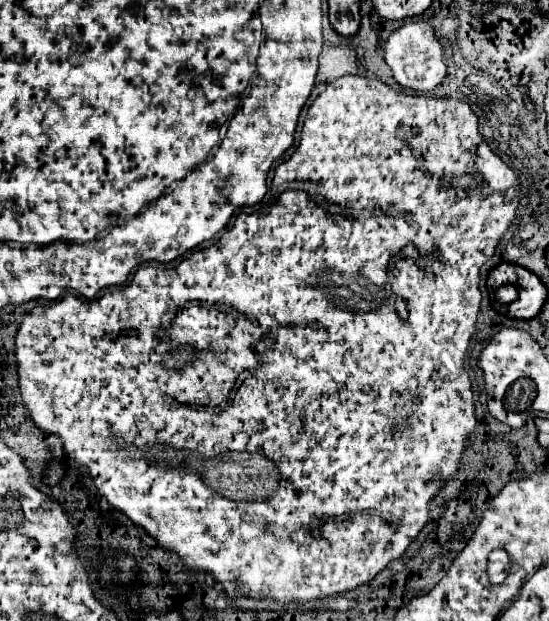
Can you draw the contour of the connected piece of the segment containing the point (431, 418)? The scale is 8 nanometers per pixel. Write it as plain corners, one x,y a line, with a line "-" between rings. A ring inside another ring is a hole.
342,76
342,78
338,78
338,80
336,80
336,82
332,82
332,84
328,84
328,86
326,86
326,90
324,90
324,92
322,92
322,94
320,94
320,96
318,96
318,98
316,98
316,100
314,100
314,102
312,102
312,106
310,106
310,108
308,108
308,112
306,112
306,118
304,118
304,126
302,126
302,132
300,132
300,144
298,144
298,148
296,148
296,151
295,151
295,152
294,152
294,154
292,154
292,158
289,158
289,160
286,160
286,162
282,162
282,164
279,164
279,165
278,165
278,166
277,166
277,167
276,167
276,169
275,169
275,171
274,171
274,178
273,178
273,181
272,181
272,186
271,186
271,189
270,189
270,196
269,196
269,199
268,199
268,192
267,192
267,193
266,193
266,195
265,195
265,197
264,197
264,198
263,198
263,204
262,204
262,201
261,201
261,202
260,202
260,203
258,203
258,211
255,211
255,212
253,212
253,213
250,213
250,214
247,214
247,213
244,213
244,212
240,212
240,213
239,213
239,214
238,214
238,215
237,215
237,214
235,214
235,217
236,217
236,224
234,224
234,226
232,226
232,228
230,228
230,230
226,230
226,232
224,232
224,234
222,234
222,238
220,238
220,240
218,240
218,242
216,242
216,244
212,244
212,246
210,246
210,248
204,248
204,250
194,250
194,252
192,252
192,254
190,254
190,256
188,256
188,258
184,258
184,260
182,260
182,262
180,262
180,266
176,266
176,268
166,268
166,270
162,270
162,268
150,268
150,266
148,266
148,268
146,268
146,266
142,266
142,268
138,268
138,272
136,272
136,274
134,274
134,280
132,280
132,284
130,284
130,286
126,286
126,288
120,288
120,290
116,290
116,292
106,292
106,294
104,294
104,296
102,296
102,298
98,298
98,300
82,300
82,298
76,298
76,296
72,296
72,294
66,294
66,296
64,296
64,298
62,298
62,300
60,300
60,302
58,302
58,300
56,300
56,302
52,302
52,304
50,304
50,306
36,306
36,308
34,308
34,310
32,310
32,312
30,312
30,314
26,314
26,318
24,318
24,322
22,322
22,326
20,326
20,330
18,330
18,334
16,334
16,360
18,360
18,374
20,374
20,392
22,392
22,400
24,400
24,406
26,406
26,408
28,408
28,412
30,412
30,416
32,416
32,420
34,420
34,422
36,422
36,426
38,426
38,428
40,428
40,430
44,430
44,432
50,432
50,434
56,434
56,436
60,436
60,440
62,440
62,444
64,444
64,450
66,450
66,454
70,454
70,456
72,456
72,458
74,458
74,460
76,460
76,462
78,462
78,464
84,464
84,466
86,466
86,468
88,468
88,470
90,470
90,474
92,474
92,478
94,478
94,484
96,484
96,486
98,486
98,490
100,490
100,494
102,494
102,496
104,496
104,498
106,498
106,500
108,500
108,502
110,502
110,504
112,504
112,506
114,506
114,508
118,508
118,510
120,510
120,512
124,512
124,514
126,514
126,516
128,516
128,518
130,518
130,520
132,520
132,522
134,522
134,524
138,524
138,526
142,526
142,528
146,528
146,530
148,530
148,534
150,534
150,536
152,536
152,538
156,538
156,540
158,540
158,542
160,542
160,544
162,544
162,546
164,546
164,548
166,548
166,550
170,550
170,552
176,552
176,554
178,554
178,556
180,556
180,558
182,558
182,560
184,560
184,564
186,564
186,566
188,566
188,568
194,568
194,570
206,570
206,572
210,572
210,574
212,574
212,576
214,576
214,578
216,578
216,580
218,580
218,582
220,582
220,584
224,584
224,592
226,592
226,594
230,594
230,596
252,596
252,598
272,598
272,600
278,600
278,602
308,602
308,600
316,600
316,598
324,598
324,596
330,596
330,594
338,594
338,592
346,592
346,590
354,590
354,588
356,588
356,586
358,586
358,584
364,584
364,582
370,582
370,580
372,580
372,578
374,578
374,576
376,576
376,574
378,574
378,572
380,572
380,570
384,570
384,568
386,568
386,566
388,566
388,562
392,562
392,560
398,560
398,558
400,558
400,556
402,556
402,554
404,554
404,552
406,552
406,548
408,548
408,546
410,546
410,542
412,542
412,540
416,540
416,536
418,536
418,532
420,532
420,530
422,530
422,528
424,528
424,524
426,524
426,522
428,522
428,500
430,500
430,498
432,498
432,496
434,496
434,494
436,494
436,492
438,492
438,490
440,490
440,488
442,488
442,486
444,486
444,484
430,484
430,480
432,480
432,478
440,478
440,480
448,480
448,478
450,478
450,476
452,476
452,474
456,474
456,472
458,472
458,464
460,464
460,456
462,456
462,452
464,452
464,448
466,448
466,442
452,442
452,438
456,438
456,434
460,434
460,438
464,438
464,434
470,434
470,432
472,432
472,430
474,430
474,426
476,426
476,416
474,416
474,402
472,402
472,390
470,390
470,378
468,378
468,372
466,372
466,370
464,370
464,352
466,352
466,348
468,348
468,342
470,342
470,336
472,336
472,332
474,332
474,326
476,326
476,318
478,318
478,310
480,310
480,290
478,290
478,278
480,278
480,266
482,266
482,264
484,264
484,262
486,262
486,260
488,260
488,258
492,258
492,256
494,256
494,252
496,252
496,244
498,244
498,240
500,240
500,238
502,238
502,234
504,234
504,232
506,232
506,230
508,230
508,226
510,226
510,222
512,222
512,218
514,218
514,212
516,212
516,204
518,204
518,202
516,202
516,186
518,186
518,180
516,180
516,174
514,174
514,172
512,172
512,170
510,170
510,168
508,168
508,166
506,166
506,164
504,164
504,162
502,162
502,160
500,160
500,158
498,158
498,156
496,156
496,154
494,154
494,152
492,152
492,150
490,150
490,148
488,148
488,144
486,144
486,142
484,142
484,138
482,138
482,136
480,136
480,132
478,132
478,116
476,116
476,114
474,114
474,112
472,112
472,110
470,110
470,106
468,106
468,104
464,104
464,102
460,102
460,100
454,100
454,98
442,98
442,100
440,100
440,98
426,98
426,96
408,96
408,94
400,94
400,92
394,92
394,90
392,90
392,88
388,88
388,86
386,86
386,84
382,84
382,82
380,82
380,80
370,80
370,78
364,78
364,76
-
416,250
418,250
418,252
420,252
420,254
428,254
428,256
432,256
432,254
442,254
442,256
446,256
446,254
448,254
448,256
450,256
450,258
448,258
448,262
442,262
442,260
434,260
434,258
426,258
426,256
420,256
420,254
418,254
418,252
416,252
-
418,256
420,256
420,258
424,258
424,262
422,262
422,264
418,264
418,262
416,262
416,260
418,260
-
186,346
188,346
188,348
190,348
190,350
192,350
192,352
194,352
194,356
192,356
192,360
188,360
188,362
184,362
184,364
180,364
180,366
174,366
174,368
168,368
168,364
166,364
166,356
168,356
168,354
170,354
170,352
178,352
178,350
186,350
-
154,448
158,448
158,452
162,452
162,450
160,450
160,448
172,448
172,450
174,450
174,452
176,452
176,462
178,462
178,464
176,464
176,466
174,466
174,464
172,464
172,460
162,460
162,456
160,456
160,454
158,454
158,452
152,452
152,450
154,450
-
202,448
208,448
208,452
206,452
206,454
222,454
222,452
256,452
256,454
260,454
260,456
264,456
264,458
268,458
268,460
272,460
272,462
274,462
274,464
276,464
276,466
278,466
278,470
280,470
280,474
270,474
270,482
266,482
266,486
264,486
264,488
262,488
262,490
260,490
260,492
258,492
258,496
254,496
254,494
252,494
252,496
250,496
250,500
232,500
232,490
238,490
238,488
236,488
236,484
238,484
238,482
220,482
220,484
214,484
214,480
208,480
208,482
204,482
204,478
202,478
202,476
200,476
200,472
198,472
198,470
194,470
194,468
192,468
192,466
190,466
190,462
188,462
188,460
190,460
190,454
198,454
198,456
200,456
200,454
204,454
204,450
202,450
-
348,512
372,512
372,514
380,514
380,516
384,516
384,517
392,517
392,518
391,518
391,519
393,519
393,522
388,522
388,518
372,518
372,514
348,514
-
336,514
348,514
348,518
320,518
320,516
336,516

